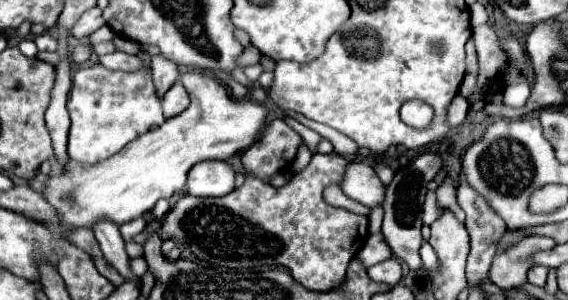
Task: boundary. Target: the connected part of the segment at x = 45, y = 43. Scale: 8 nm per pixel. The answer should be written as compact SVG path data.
M43 32L43 34L35 36L35 44L37 44L39 50L49 50L49 52L57 50L57 38L51 36L49 32Z

